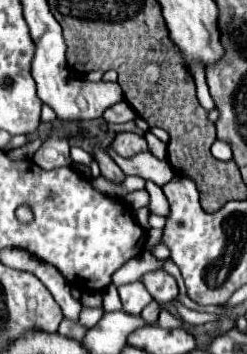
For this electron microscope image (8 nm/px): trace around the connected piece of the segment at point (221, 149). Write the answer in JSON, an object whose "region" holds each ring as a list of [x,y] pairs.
{"region":[[[215,141],[213,147],[211,147],[211,151],[213,151],[213,155],[215,155],[219,161],[229,161],[229,159],[231,159],[231,147],[225,145],[225,143],[221,143],[221,141]]]}

